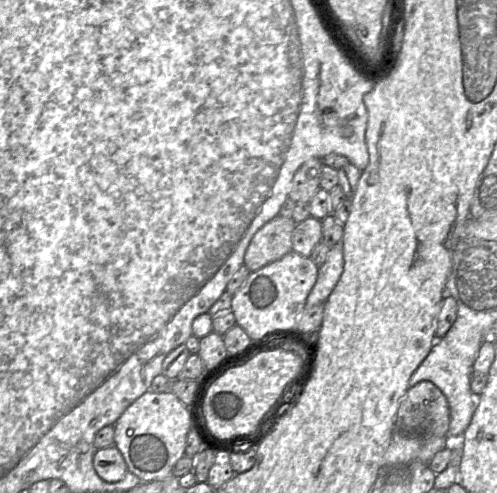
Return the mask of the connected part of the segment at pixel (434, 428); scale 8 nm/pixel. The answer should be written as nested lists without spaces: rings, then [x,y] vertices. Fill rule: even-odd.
[[[424,380],[409,387],[400,401],[395,434],[410,438],[447,437],[450,408],[442,391]]]

